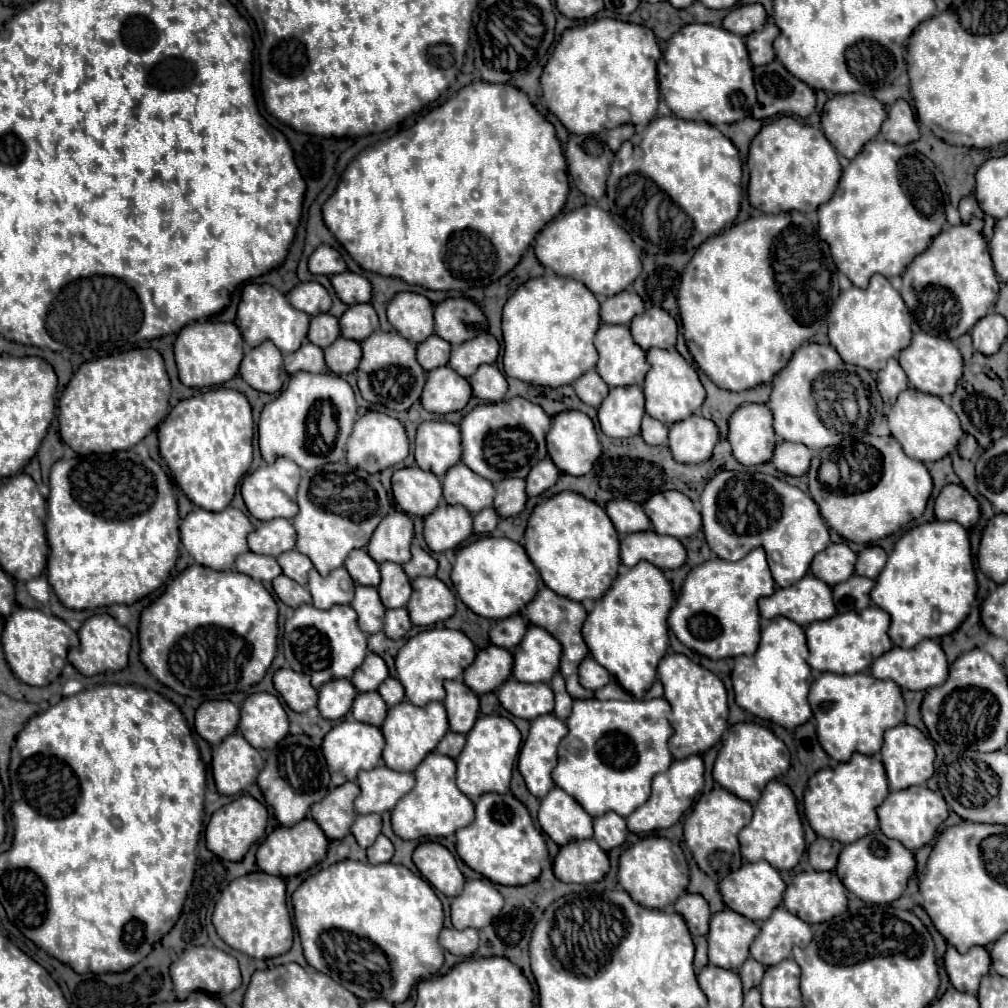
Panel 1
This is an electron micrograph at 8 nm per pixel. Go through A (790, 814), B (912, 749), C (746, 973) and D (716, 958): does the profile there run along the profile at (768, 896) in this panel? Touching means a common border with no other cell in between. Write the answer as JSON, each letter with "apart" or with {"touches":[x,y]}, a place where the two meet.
{"A":{"touches":[766,862]},"B":"apart","C":"apart","D":{"touches":[742,914]}}

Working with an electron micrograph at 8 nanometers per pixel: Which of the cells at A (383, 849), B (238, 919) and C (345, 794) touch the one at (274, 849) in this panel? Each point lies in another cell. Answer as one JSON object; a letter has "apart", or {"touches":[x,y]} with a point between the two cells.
{"A":"apart","B":{"touches":[271,874]},"C":{"touches":[319,827]}}

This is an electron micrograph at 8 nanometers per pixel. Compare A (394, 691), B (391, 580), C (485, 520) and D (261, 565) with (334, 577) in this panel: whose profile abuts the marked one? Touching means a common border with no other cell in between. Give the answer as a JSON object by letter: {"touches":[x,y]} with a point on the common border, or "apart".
{"A":"apart","B":"apart","C":"apart","D":"apart"}

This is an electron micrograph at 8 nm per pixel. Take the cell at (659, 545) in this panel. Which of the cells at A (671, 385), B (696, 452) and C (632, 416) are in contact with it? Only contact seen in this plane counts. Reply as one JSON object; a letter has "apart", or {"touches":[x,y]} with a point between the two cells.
{"A":"apart","B":"apart","C":"apart"}

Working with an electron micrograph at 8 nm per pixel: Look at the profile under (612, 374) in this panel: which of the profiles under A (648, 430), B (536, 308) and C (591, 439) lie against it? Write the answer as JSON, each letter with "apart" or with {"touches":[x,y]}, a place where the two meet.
{"A":"apart","B":{"touches":[594,344]},"C":"apart"}

